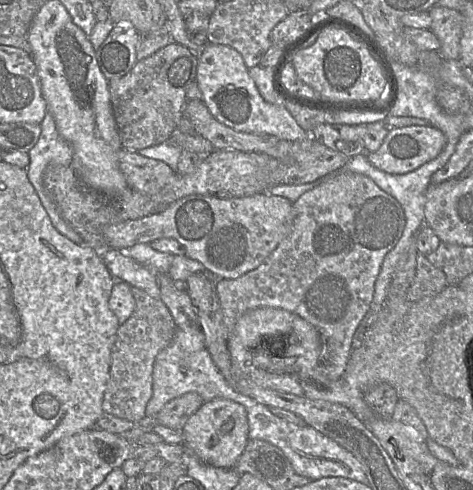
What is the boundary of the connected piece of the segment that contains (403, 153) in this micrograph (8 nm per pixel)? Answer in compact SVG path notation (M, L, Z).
M406 126L389 130L380 148L365 152L371 164L390 174L406 174L436 158L446 145L445 134L433 126Z

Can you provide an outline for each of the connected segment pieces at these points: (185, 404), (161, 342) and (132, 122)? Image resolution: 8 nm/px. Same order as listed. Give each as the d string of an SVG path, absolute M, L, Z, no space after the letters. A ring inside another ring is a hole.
M188 392L167 402L155 416L155 424L182 430L185 423L204 403L196 392Z
M131 286L131 292L135 298L135 310L117 330L102 405L106 413L140 423L146 416L146 406L152 396L152 374L156 357L173 341L177 325L161 299L153 298L135 286Z
M171 42L151 56L137 61L124 76L109 80L109 92L122 149L139 151L167 141L176 129L178 117L186 103L186 91L196 80L198 57L187 47Z

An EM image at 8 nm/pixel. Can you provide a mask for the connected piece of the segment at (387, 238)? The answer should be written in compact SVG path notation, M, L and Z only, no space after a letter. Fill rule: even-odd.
M341 169L323 179L324 180L319 185L305 192L295 202L292 203L292 230L290 234L279 243L277 248L264 260L264 262L261 263L256 269L251 270L238 278L216 279L216 291L223 313L223 322L228 330L228 337L236 325L238 319L247 311L256 308L280 308L295 313L308 321L317 329L320 335L320 365L322 372L329 380L334 381L340 379L346 369L347 359L352 351L352 339L359 324L370 308L374 296L375 283L379 276L382 262L385 255L396 245L402 236L406 224L406 218L401 204L394 197L377 186L377 184L372 179L365 175L353 173L346 169Z

